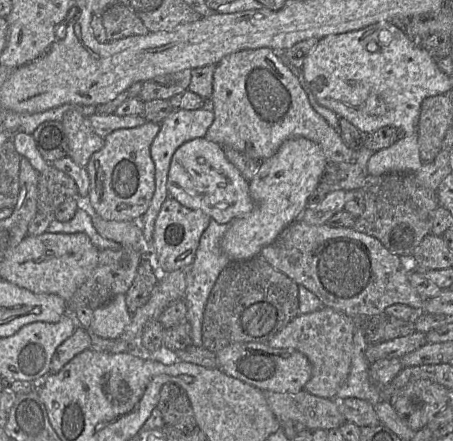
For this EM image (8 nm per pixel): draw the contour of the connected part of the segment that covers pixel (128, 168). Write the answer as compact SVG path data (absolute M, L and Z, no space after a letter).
M146 122L128 129L118 129L104 138L102 149L94 153L86 167L90 177L87 206L105 220L138 221L147 211L155 190L155 166L150 146L160 124Z

